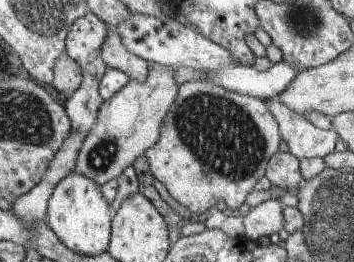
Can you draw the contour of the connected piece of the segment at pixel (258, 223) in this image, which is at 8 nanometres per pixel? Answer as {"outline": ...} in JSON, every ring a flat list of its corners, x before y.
{"outline":[[268,199,255,208,243,211,244,235,258,242,260,237,278,234,284,229,283,210,284,206,279,200]]}

